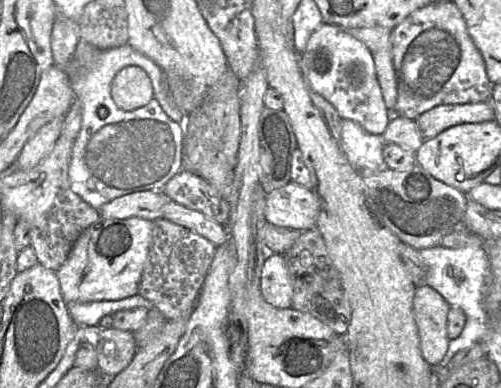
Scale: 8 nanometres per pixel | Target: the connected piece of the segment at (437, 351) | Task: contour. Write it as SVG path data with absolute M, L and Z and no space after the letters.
M416 285L413 315L418 328L420 350L429 366L437 365L444 357L449 343L447 313L450 305L428 285Z

